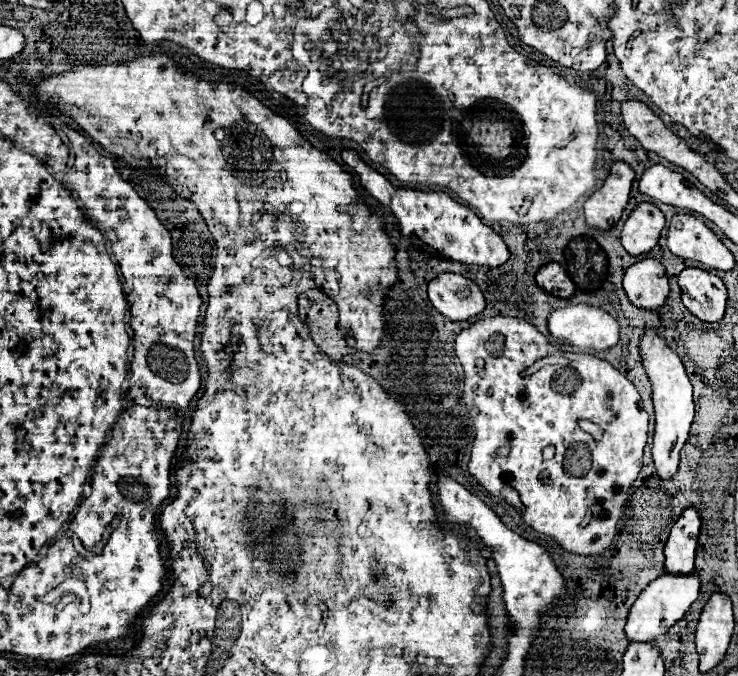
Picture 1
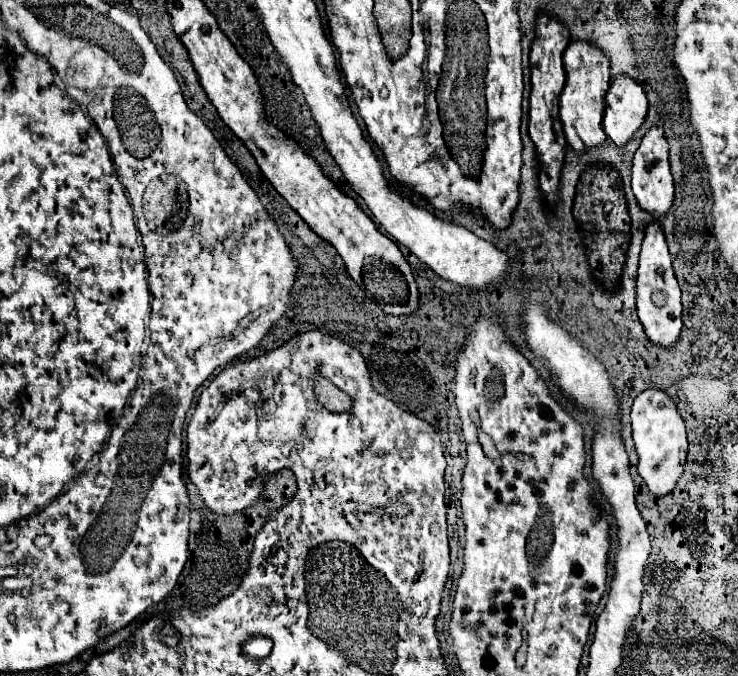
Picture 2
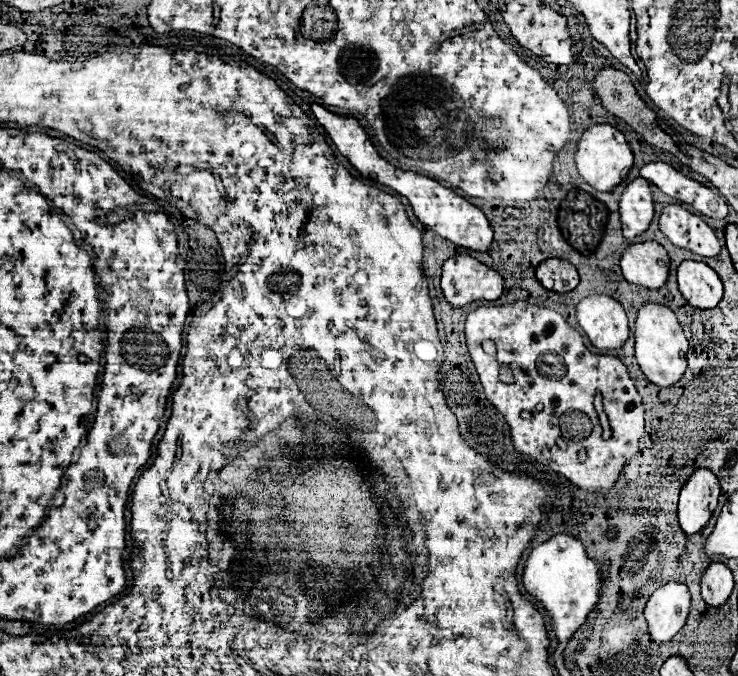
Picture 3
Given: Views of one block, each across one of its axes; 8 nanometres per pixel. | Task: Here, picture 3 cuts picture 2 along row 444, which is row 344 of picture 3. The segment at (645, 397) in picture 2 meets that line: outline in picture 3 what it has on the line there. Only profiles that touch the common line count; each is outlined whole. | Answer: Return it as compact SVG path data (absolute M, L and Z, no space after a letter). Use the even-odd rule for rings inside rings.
M646 302L638 310L638 318L634 324L634 338L636 338L636 358L646 374L646 378L652 384L658 384L662 388L672 386L678 382L686 370L686 352L688 352L688 342L684 338L684 332L680 328L680 322L676 314L662 304L656 302Z

